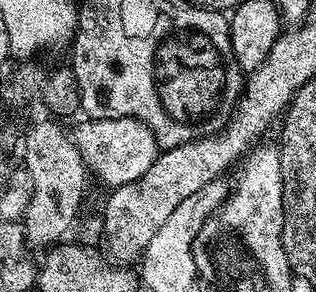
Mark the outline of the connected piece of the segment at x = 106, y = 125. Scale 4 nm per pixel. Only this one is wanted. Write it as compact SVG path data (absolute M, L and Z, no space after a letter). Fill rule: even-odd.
M121 116L115 120L92 120L83 119L83 124L75 132L72 132L74 147L82 155L82 161L86 164L91 173L98 172L98 176L107 184L107 189L113 190L124 183L140 179L143 173L152 166L160 153L160 146L156 136L151 129L147 128L140 120L131 116Z

